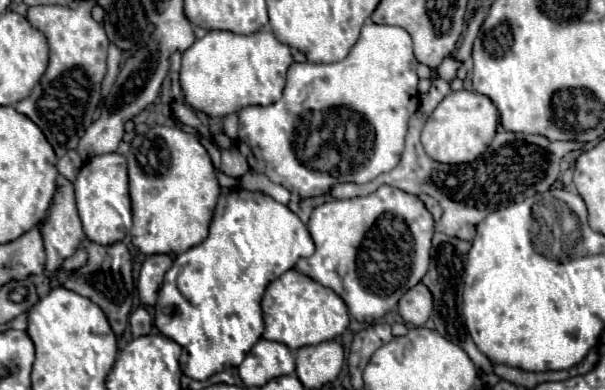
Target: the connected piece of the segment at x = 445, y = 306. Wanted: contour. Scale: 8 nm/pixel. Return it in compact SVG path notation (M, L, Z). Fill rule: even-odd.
M434 233L434 239L432 239L432 263L430 263L430 269L428 269L426 277L422 279L422 283L434 295L434 315L432 315L432 319L434 319L434 325L436 325L438 333L442 333L446 339L454 341L456 345L462 345L462 349L474 361L478 371L492 373L490 359L474 345L470 333L466 331L466 323L464 323L464 317L462 317L462 281L460 281L462 279L462 259L456 253L456 249L470 249L470 243L462 241L462 239L456 239L456 237L448 237L444 233Z

